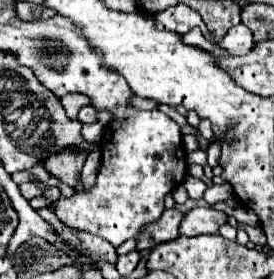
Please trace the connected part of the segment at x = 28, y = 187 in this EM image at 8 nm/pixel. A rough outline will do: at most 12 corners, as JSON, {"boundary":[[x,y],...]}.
{"boundary":[[53,181],[47,185],[23,183],[19,191],[25,199],[43,195],[47,187],[55,185]]}

